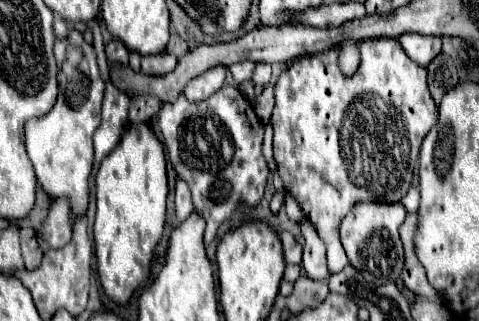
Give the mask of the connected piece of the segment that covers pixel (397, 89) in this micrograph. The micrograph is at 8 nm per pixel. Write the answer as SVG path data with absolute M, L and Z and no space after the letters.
M364 39L360 47L360 67L354 77L344 77L338 69L338 49L306 55L288 65L274 85L274 159L286 191L300 203L302 211L326 243L328 271L338 273L348 265L344 247L338 239L340 219L356 201L394 203L404 197L412 183L422 139L438 121L438 107L428 91L426 69L416 65L402 49L398 39Z

